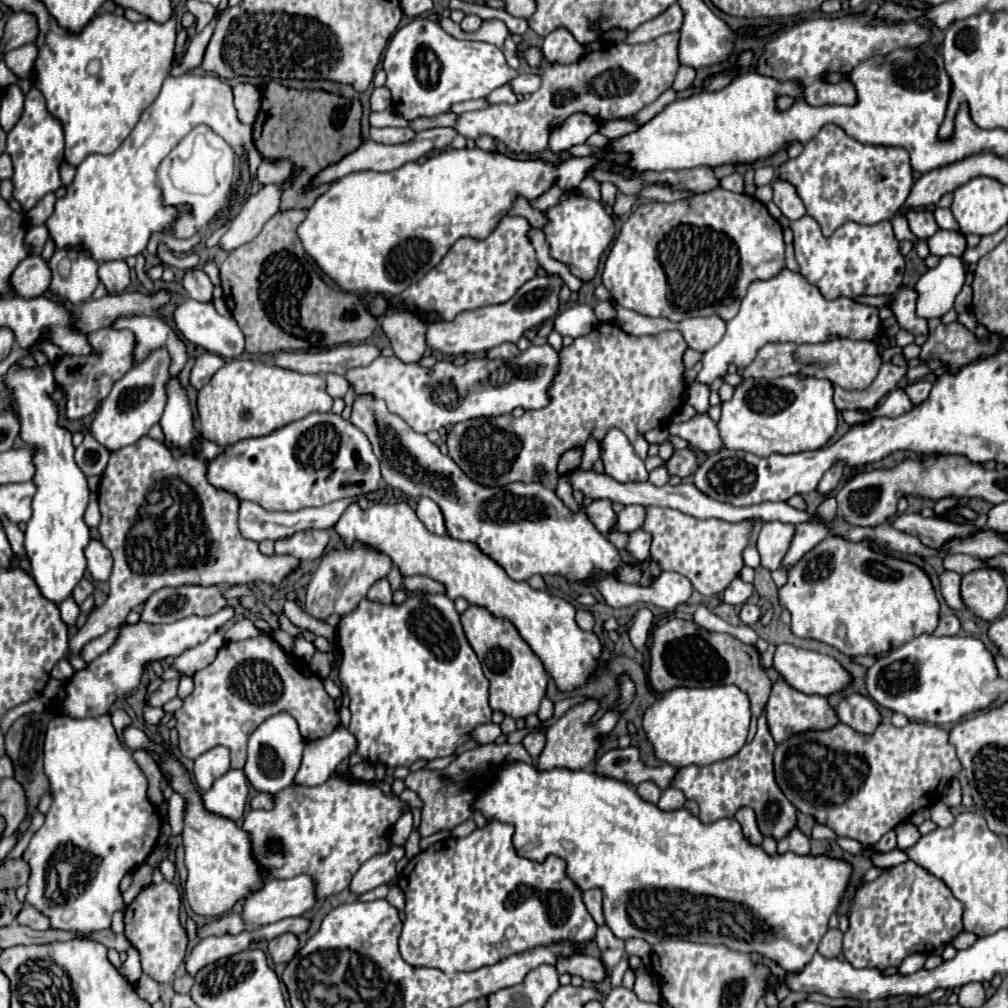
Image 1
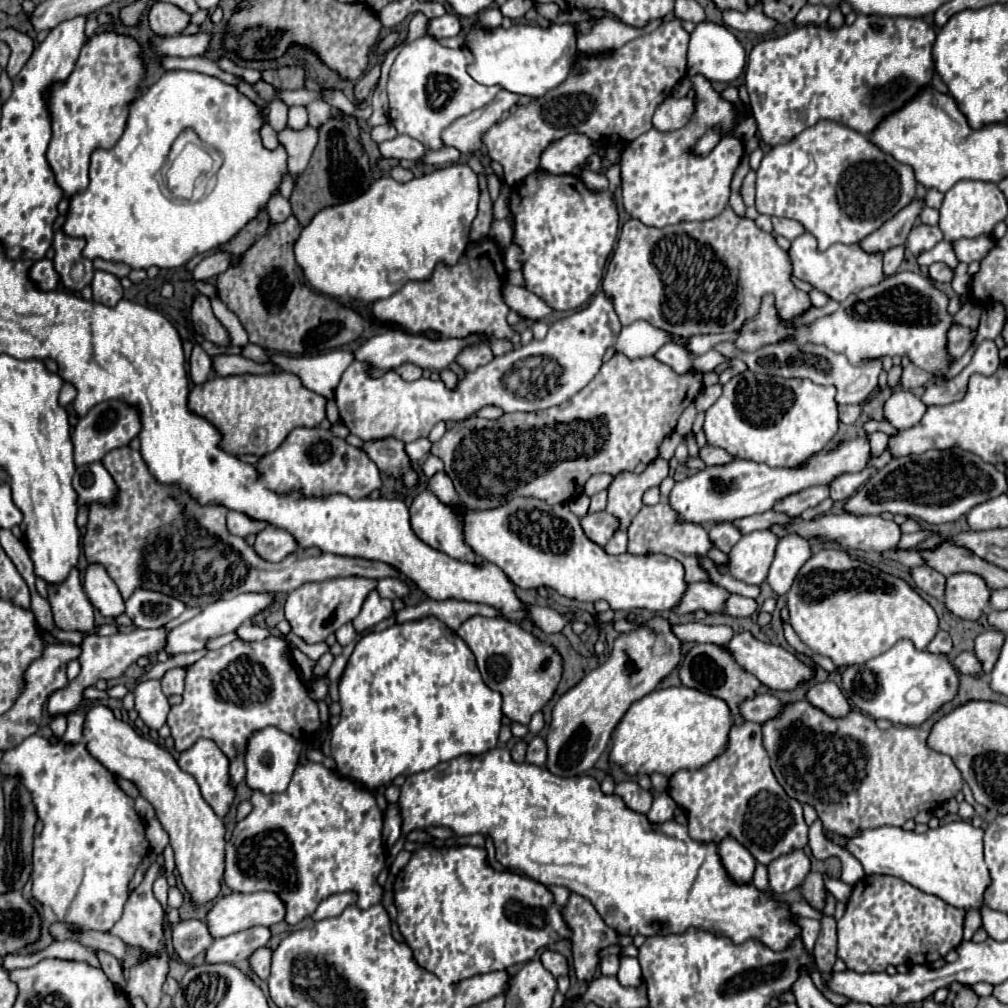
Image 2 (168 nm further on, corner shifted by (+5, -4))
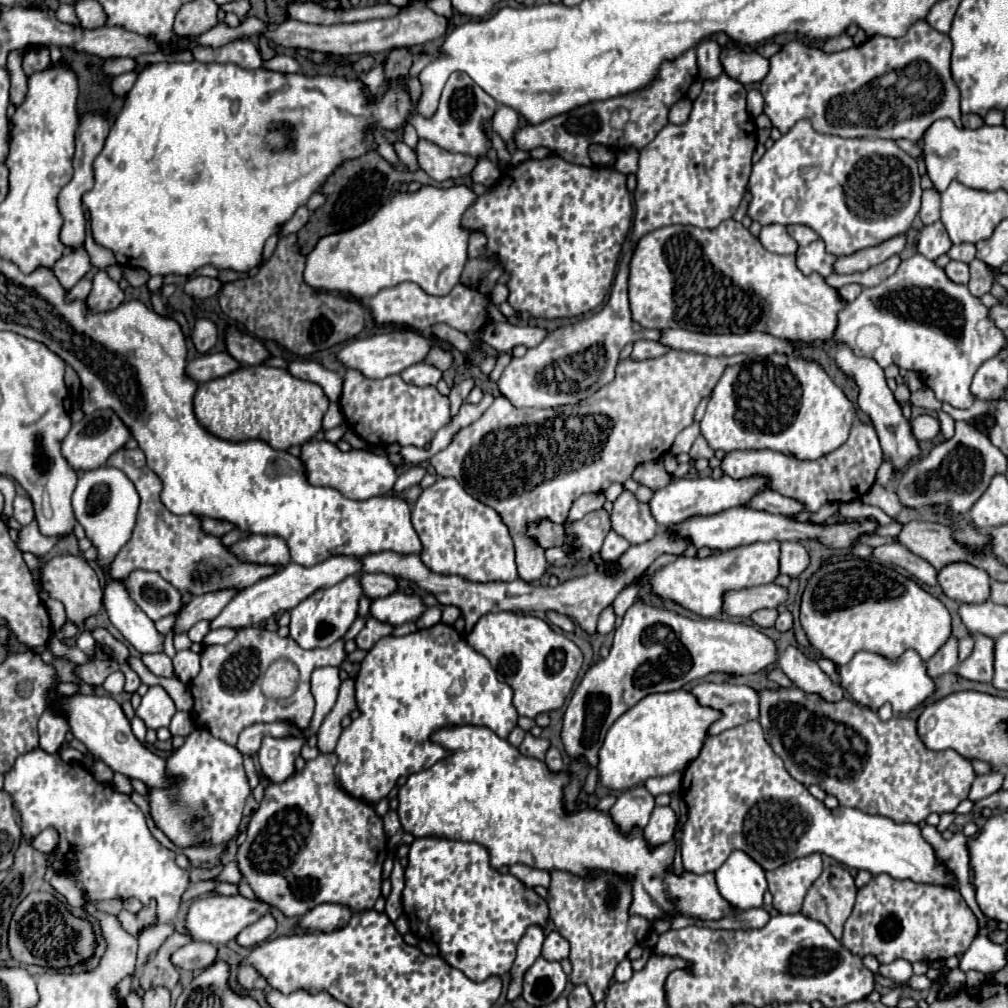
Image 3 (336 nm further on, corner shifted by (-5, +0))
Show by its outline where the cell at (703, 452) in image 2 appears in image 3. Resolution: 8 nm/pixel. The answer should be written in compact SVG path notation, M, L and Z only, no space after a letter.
M855 423L851 427L849 439L835 451L815 459L799 461L797 457L783 455L777 451L731 451L721 461L721 469L731 479L743 477L763 477L767 479L765 489L777 491L785 497L791 497L803 505L805 511L815 513L825 503L847 503L863 497L875 483L877 469L881 467L881 445L871 423Z

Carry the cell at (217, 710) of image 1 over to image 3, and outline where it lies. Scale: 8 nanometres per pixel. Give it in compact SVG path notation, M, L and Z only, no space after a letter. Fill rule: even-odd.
M243 627L237 629L237 635L233 641L227 645L217 645L217 647L207 647L201 651L201 673L191 681L191 693L195 699L195 719L197 723L205 725L209 733L229 745L237 743L239 733L255 723L271 723L271 721L295 721L297 727L307 729L313 709L315 709L315 699L311 695L311 673L317 667L337 667L345 661L345 649L343 649L343 639L335 641L333 645L325 649L301 649L293 639L289 637L279 637L275 631L259 629L259 627ZM277 659L289 659L297 665L301 671L301 681L293 697L273 701L267 699L261 693L261 681L265 675L265 669L277 661Z

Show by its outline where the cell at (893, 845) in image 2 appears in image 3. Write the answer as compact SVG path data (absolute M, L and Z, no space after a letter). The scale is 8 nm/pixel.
M747 721L721 735L707 737L699 757L685 769L681 781L681 797L687 803L687 821L681 839L683 869L695 875L713 873L733 851L747 853L765 871L777 869L787 861L807 857L813 853L829 855L853 869L865 869L871 875L889 875L893 879L911 879L915 883L949 885L955 877L937 865L933 847L923 839L921 829L913 823L895 823L887 817L863 813L859 809L837 807L827 809L823 801L815 799L805 785L795 781L783 761L773 753L765 733L757 721Z

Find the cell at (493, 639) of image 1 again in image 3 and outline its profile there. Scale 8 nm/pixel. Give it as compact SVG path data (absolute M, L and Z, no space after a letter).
M511 611L483 615L469 633L467 643L485 655L499 681L505 681L513 689L513 707L525 717L537 717L539 713L559 709L571 693L583 663L583 655L571 639L555 633L539 617L517 615Z

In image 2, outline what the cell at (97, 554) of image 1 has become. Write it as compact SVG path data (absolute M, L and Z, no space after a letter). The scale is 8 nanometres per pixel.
M87 565L83 587L93 607L99 609L107 619L113 619L125 611L115 581L109 577L109 573L105 573L105 569L101 569L101 565Z

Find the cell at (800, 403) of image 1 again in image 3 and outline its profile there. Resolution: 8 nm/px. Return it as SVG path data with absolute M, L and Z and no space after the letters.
M779 353L771 357L751 355L741 365L733 365L723 371L723 377L717 381L709 395L707 409L699 427L701 435L713 451L721 449L729 453L737 449L771 449L793 455L797 459L819 459L847 441L855 413L855 405L831 381L819 363Z

